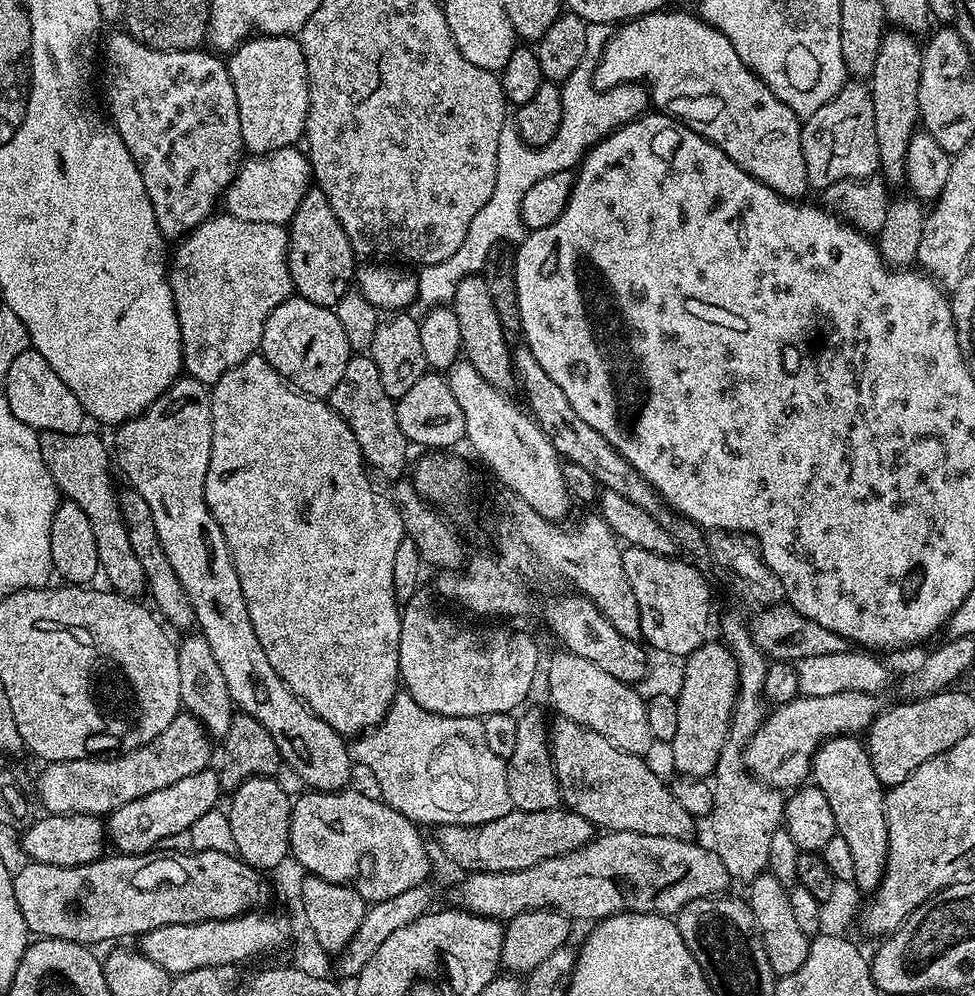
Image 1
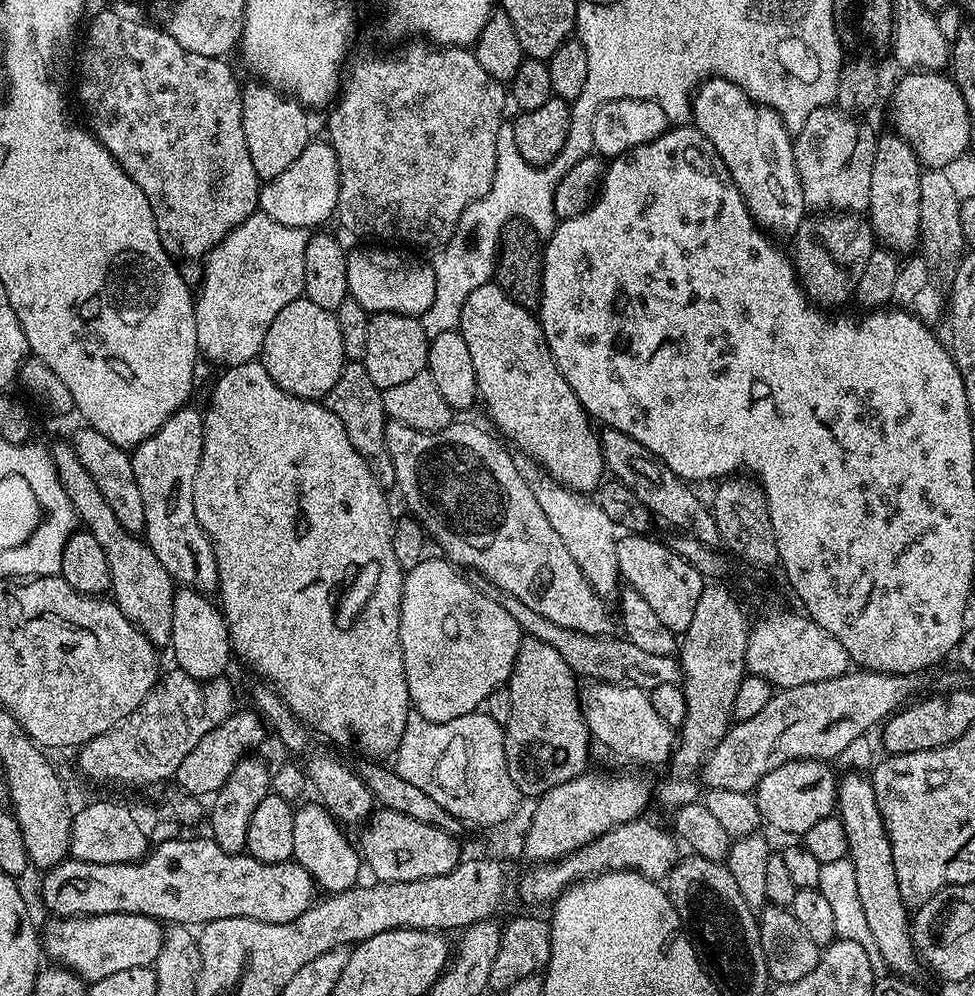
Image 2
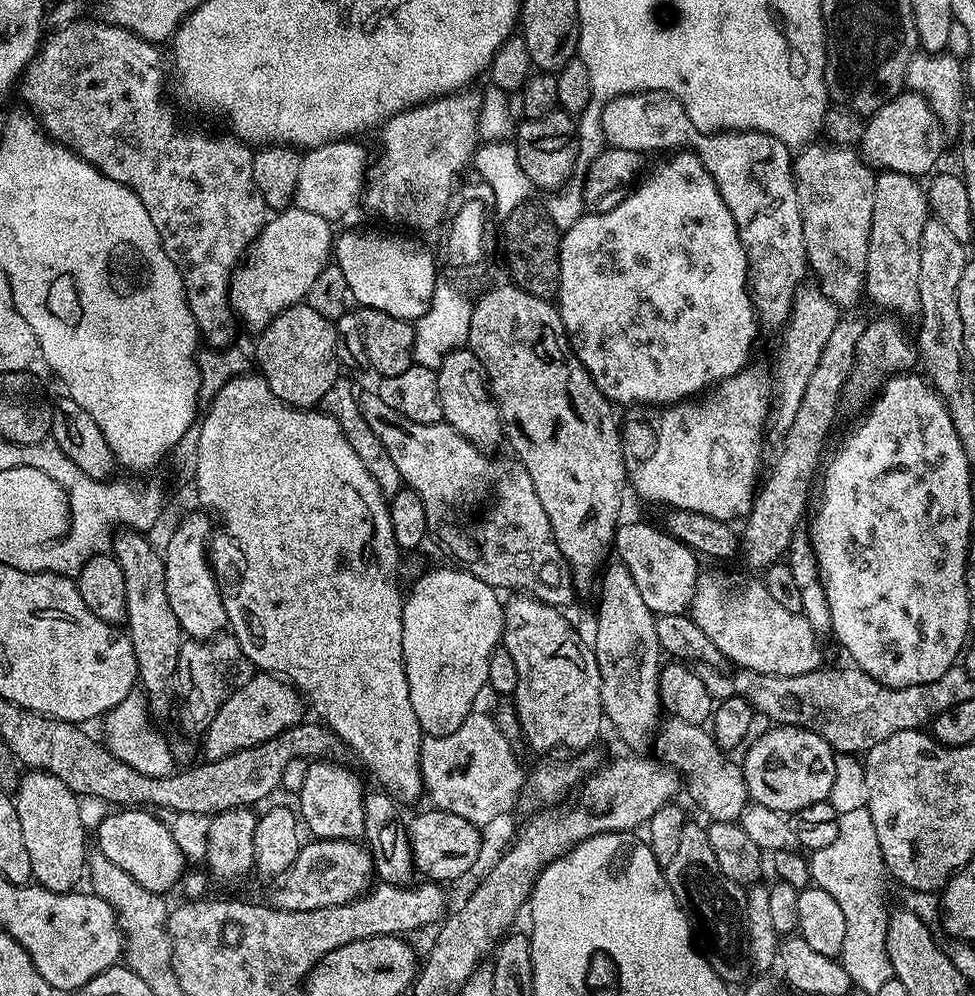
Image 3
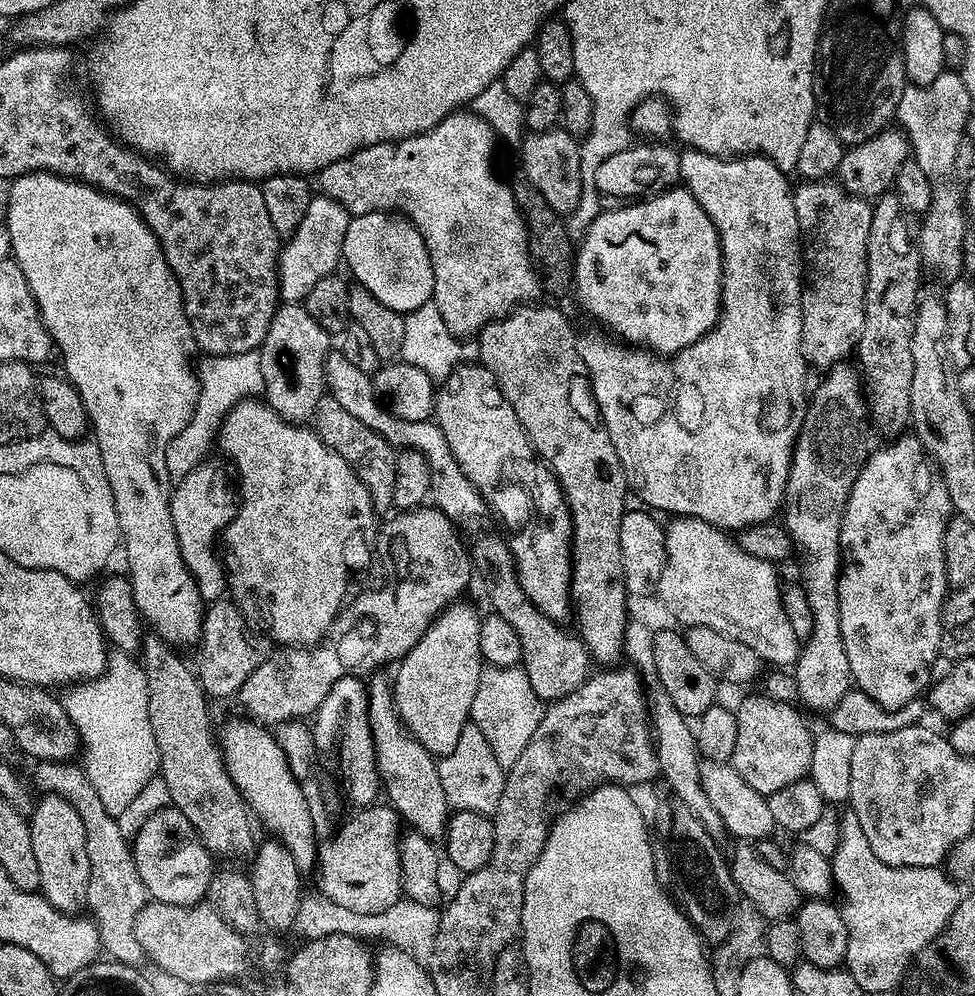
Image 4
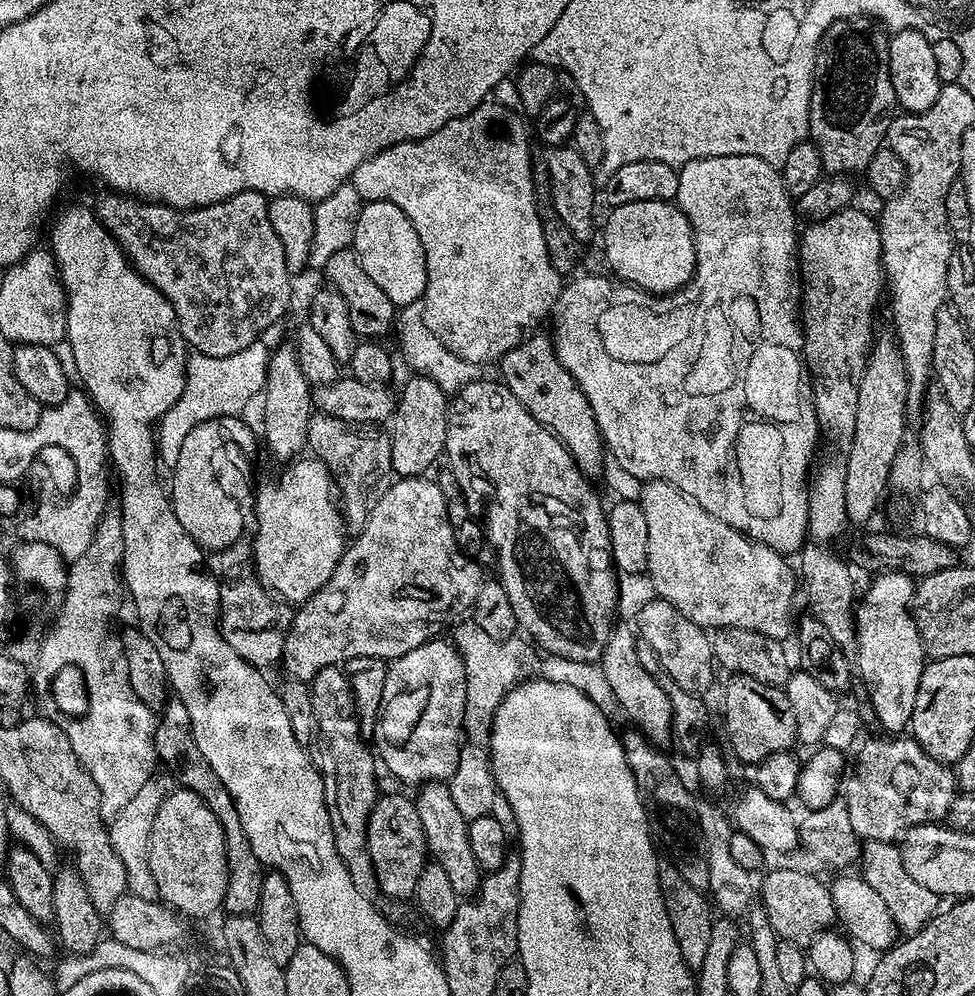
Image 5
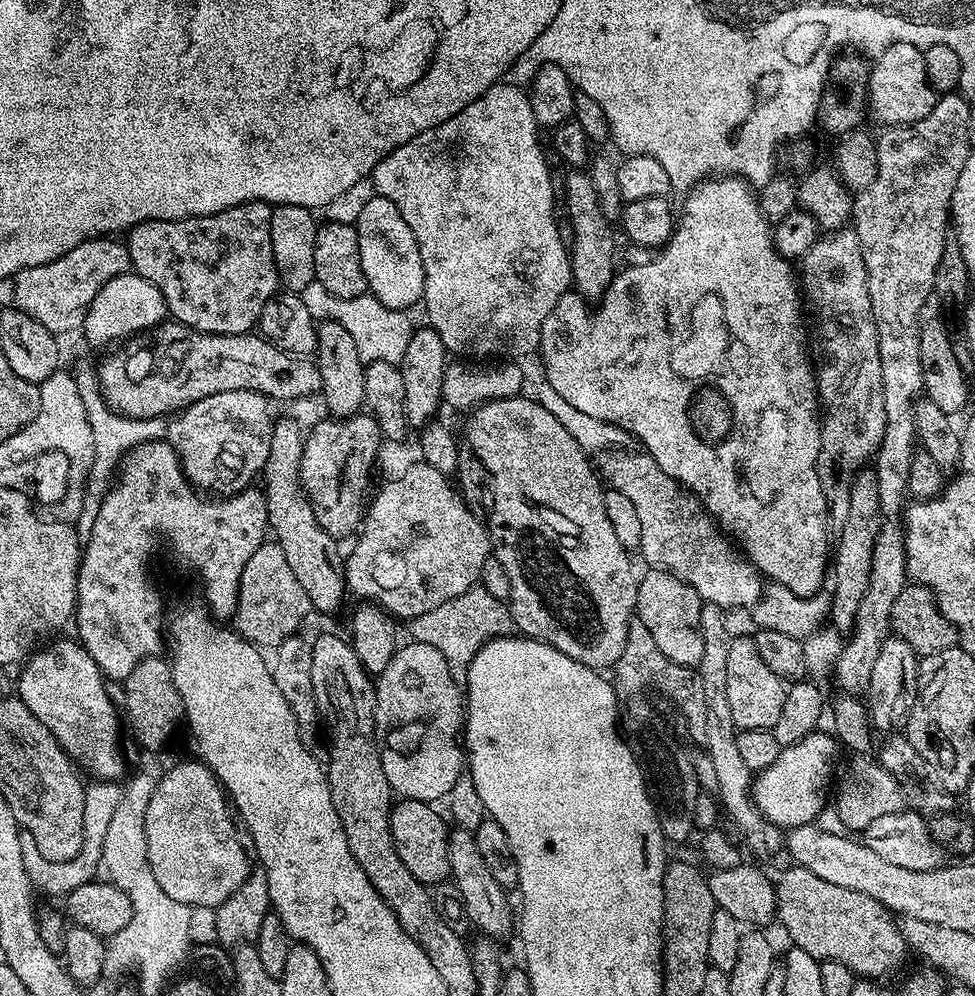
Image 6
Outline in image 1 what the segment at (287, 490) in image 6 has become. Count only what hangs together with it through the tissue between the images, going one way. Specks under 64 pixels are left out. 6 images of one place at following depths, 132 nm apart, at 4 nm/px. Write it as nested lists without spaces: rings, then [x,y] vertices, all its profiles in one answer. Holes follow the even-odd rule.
[[[295,294],[283,300],[270,314],[270,318],[266,318],[259,351],[295,391],[313,398],[326,398],[331,394],[342,379],[346,362],[354,354],[346,342],[342,322],[338,322],[335,311]]]

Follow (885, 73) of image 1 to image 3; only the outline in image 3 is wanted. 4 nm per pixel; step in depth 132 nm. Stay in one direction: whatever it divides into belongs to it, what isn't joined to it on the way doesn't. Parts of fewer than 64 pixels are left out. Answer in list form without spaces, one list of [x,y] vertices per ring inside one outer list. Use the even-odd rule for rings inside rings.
[[[886,171],[877,175],[874,182],[874,218],[870,218],[870,246],[866,250],[864,292],[885,313],[895,314],[900,318],[916,318],[920,315],[918,273],[922,267],[922,230],[929,218],[928,198],[917,177]]]

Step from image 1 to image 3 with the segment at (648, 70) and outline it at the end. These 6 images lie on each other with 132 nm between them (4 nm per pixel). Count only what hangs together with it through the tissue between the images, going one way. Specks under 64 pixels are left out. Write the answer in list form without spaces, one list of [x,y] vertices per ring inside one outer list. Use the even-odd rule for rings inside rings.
[[[712,132],[712,140],[700,140],[700,149],[695,153],[706,166],[710,178],[714,178],[722,194],[722,202],[726,202],[730,214],[734,214],[734,222],[746,250],[748,290],[752,293],[752,305],[756,308],[759,323],[779,329],[788,319],[794,294],[809,271],[796,177],[792,174],[793,153],[785,144],[778,142],[778,138],[761,132]]]

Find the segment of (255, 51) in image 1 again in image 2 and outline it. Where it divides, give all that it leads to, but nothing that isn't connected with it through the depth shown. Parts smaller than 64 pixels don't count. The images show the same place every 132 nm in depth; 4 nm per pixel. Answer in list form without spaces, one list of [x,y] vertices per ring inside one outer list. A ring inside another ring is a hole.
[[[252,82],[256,84],[243,85],[240,101],[244,109],[242,110],[242,130],[246,134],[246,150],[250,150],[250,162],[254,162],[254,170],[261,181],[273,180],[306,150],[310,142],[308,136],[308,116],[304,105],[298,103],[295,98],[283,93],[279,88],[272,88],[263,82]]]

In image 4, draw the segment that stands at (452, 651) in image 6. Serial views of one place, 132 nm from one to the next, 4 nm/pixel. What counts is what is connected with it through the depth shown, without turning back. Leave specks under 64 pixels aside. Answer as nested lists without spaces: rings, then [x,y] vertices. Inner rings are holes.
[[[488,666],[481,671],[478,688],[474,690],[470,723],[478,726],[494,758],[498,758],[498,766],[508,769],[514,766],[514,762],[518,762],[530,738],[534,738],[534,730],[538,730],[545,711],[545,701],[536,696],[523,667],[493,668]]]

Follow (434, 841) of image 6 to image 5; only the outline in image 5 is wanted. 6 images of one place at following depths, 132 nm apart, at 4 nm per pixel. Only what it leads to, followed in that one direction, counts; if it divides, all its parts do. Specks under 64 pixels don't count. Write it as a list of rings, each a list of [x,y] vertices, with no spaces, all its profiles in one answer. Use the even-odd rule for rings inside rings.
[[[384,796],[377,799],[368,823],[370,862],[374,862],[380,891],[392,900],[415,897],[418,878],[430,863],[430,853],[422,818],[418,816],[416,801],[409,796]]]

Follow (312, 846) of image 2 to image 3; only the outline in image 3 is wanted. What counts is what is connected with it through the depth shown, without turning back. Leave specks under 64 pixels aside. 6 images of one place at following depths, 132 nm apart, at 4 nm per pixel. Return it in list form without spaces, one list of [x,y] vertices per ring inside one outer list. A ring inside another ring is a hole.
[[[317,760],[309,763],[306,782],[302,782],[302,790],[298,793],[299,819],[315,839],[359,841],[364,834],[365,795],[366,787],[350,769],[343,768],[340,762]]]

